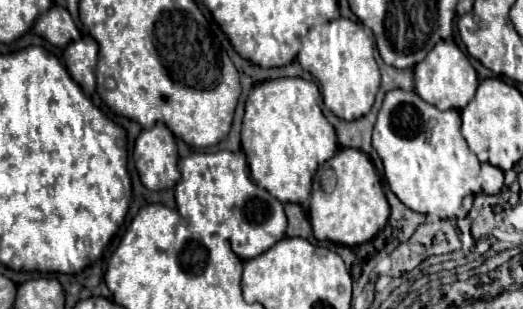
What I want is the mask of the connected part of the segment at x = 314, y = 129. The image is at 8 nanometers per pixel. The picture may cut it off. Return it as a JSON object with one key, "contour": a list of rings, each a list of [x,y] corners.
{"contour":[[[304,78],[266,80],[248,94],[242,150],[248,158],[252,180],[282,204],[306,204],[318,166],[338,152],[336,132],[324,118],[320,102],[318,86]]]}

